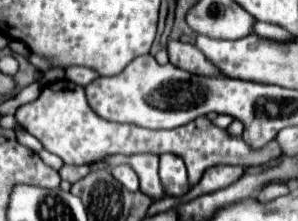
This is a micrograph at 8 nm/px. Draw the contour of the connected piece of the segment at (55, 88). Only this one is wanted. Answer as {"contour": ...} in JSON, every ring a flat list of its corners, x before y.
{"contour":[[68,79,56,81,46,85,40,91,40,97,32,103,26,103,18,107,16,119,26,127,30,135,34,135,44,149,58,155,66,165,84,165,84,163,96,163,104,155,134,155,134,153,176,153,184,159,188,169,190,185,196,185,204,171,216,165,244,165,254,167,262,165,274,157,278,157,282,151,276,141,270,141,262,151,254,151,248,145,244,145,242,137,230,137,226,129,220,129,210,123,208,117,198,117,192,123,186,123,182,127,170,129,170,131,152,131,138,125,122,125,122,123,108,123,102,117,98,117,90,105,86,103,84,87,74,85]]}

